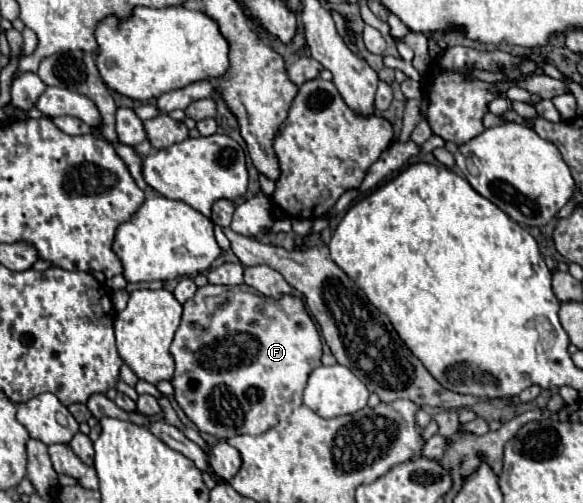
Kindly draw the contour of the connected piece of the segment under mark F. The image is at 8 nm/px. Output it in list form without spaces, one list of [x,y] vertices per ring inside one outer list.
[[[248,285],[200,287],[196,295],[184,303],[182,321],[170,347],[176,363],[174,379],[170,381],[176,403],[198,427],[198,431],[220,441],[226,441],[234,435],[262,435],[274,427],[280,421],[284,405],[302,405],[306,379],[314,367],[322,365],[320,333],[308,315],[304,301],[296,295],[270,299],[252,291],[254,289]]]

